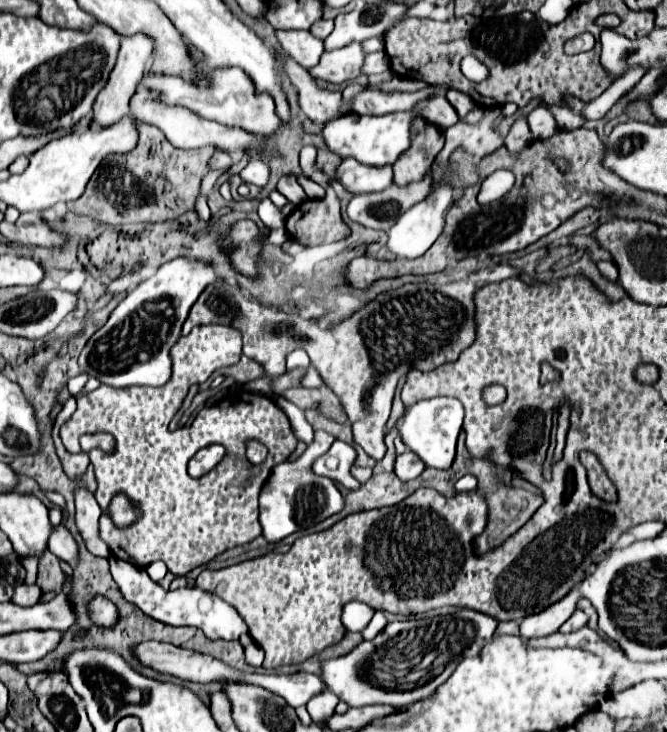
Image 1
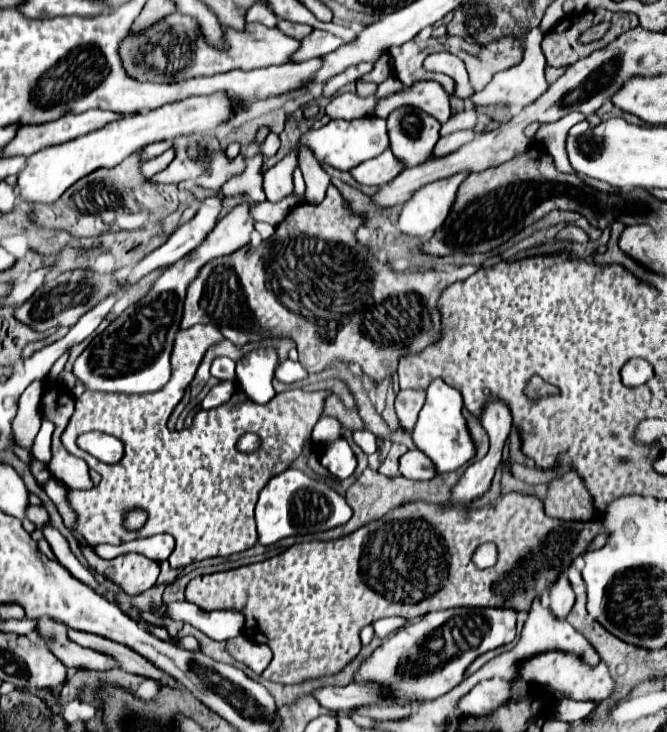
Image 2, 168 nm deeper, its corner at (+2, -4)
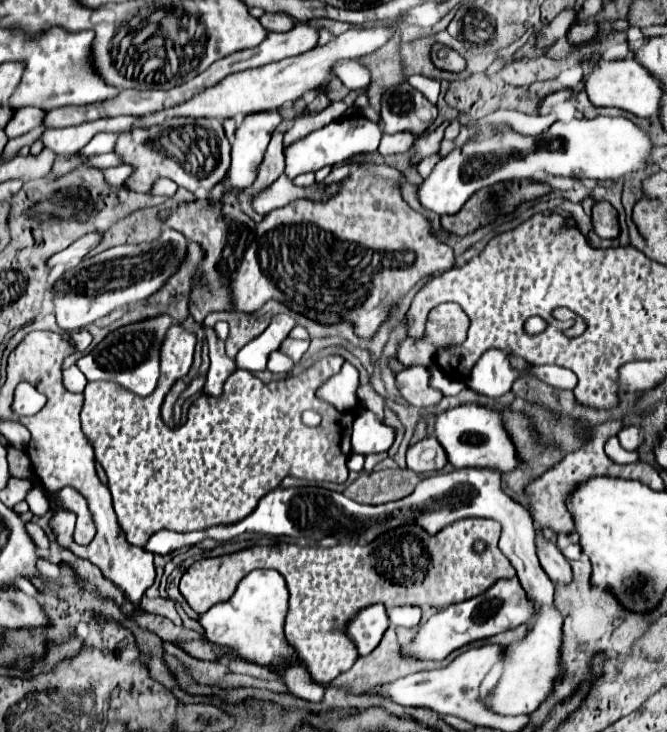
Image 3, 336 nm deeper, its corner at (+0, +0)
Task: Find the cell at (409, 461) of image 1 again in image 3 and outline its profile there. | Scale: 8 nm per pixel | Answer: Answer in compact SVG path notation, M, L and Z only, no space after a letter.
M431 435L409 447L407 451L407 467L417 473L439 471L447 465L447 453L441 443Z

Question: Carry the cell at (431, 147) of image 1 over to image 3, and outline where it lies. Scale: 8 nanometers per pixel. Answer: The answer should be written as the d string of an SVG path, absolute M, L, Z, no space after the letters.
M399 83L381 95L381 121L385 133L423 133L437 117L437 107L429 103L409 83Z

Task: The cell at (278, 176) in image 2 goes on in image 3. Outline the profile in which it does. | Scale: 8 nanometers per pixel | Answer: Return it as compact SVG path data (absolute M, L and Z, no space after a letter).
M355 113L349 119L341 119L335 123L325 125L323 129L317 129L313 133L309 133L307 137L299 139L297 143L293 143L291 147L285 149L285 175L289 175L291 179L295 179L299 173L305 171L319 171L325 165L335 165L341 163L349 157L353 157L355 153L363 153L363 151L375 151L379 147L383 129L381 125L365 119L363 115Z

